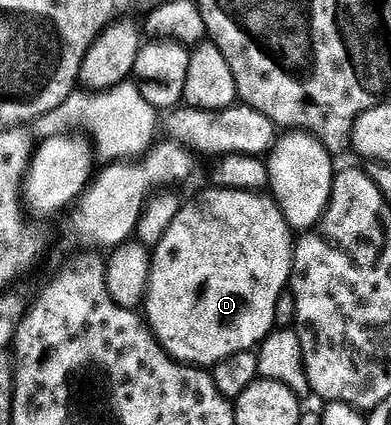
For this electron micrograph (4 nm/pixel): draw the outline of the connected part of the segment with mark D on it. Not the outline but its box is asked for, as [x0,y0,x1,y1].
[145,188,293,368]

